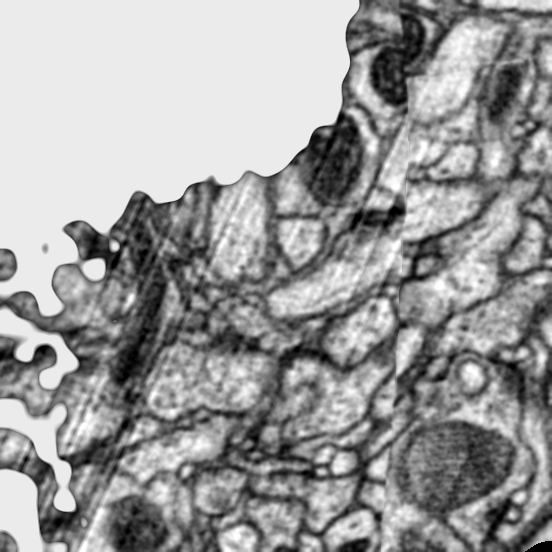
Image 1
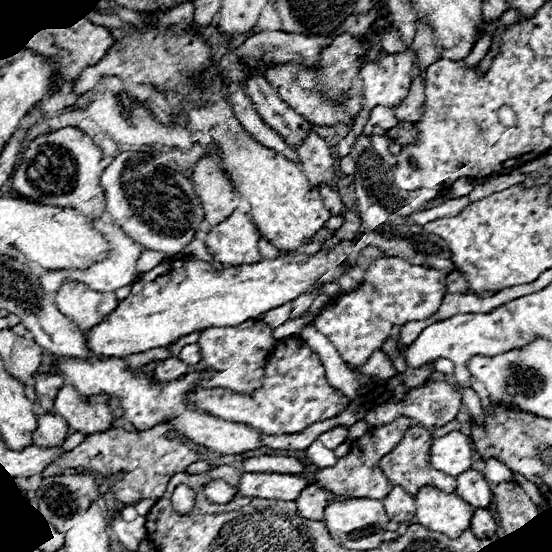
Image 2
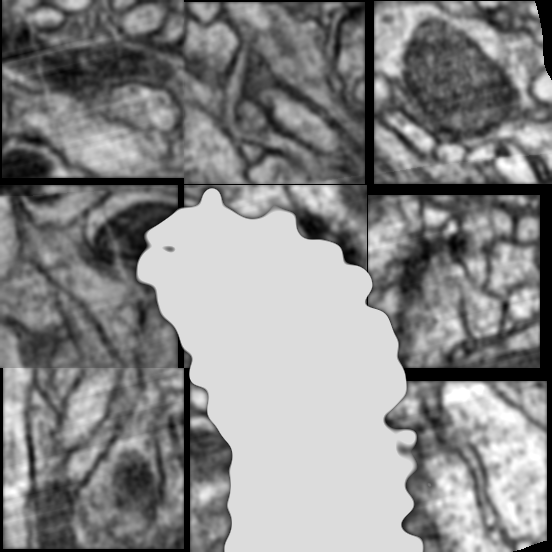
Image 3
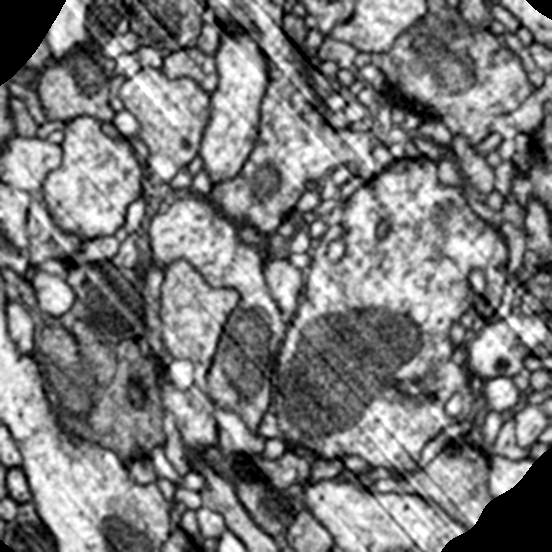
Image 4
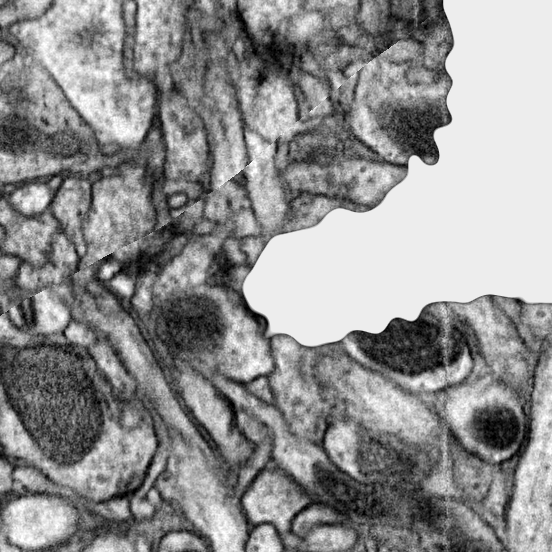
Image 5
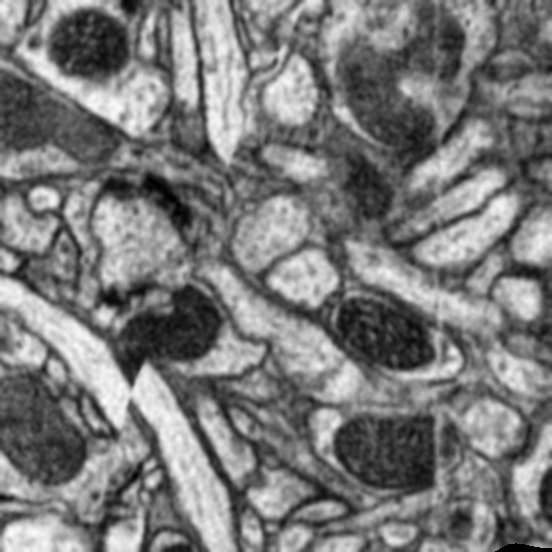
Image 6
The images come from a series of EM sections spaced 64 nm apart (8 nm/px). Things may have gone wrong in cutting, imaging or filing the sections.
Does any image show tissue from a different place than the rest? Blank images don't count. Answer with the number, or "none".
4

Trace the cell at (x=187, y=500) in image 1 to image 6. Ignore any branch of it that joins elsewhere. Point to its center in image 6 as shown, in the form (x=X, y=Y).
(x=84, y=46)

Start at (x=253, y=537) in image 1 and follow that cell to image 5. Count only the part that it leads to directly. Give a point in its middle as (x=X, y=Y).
(x=34, y=198)

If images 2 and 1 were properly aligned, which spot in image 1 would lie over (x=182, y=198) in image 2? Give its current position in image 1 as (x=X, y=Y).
(x=314, y=175)

